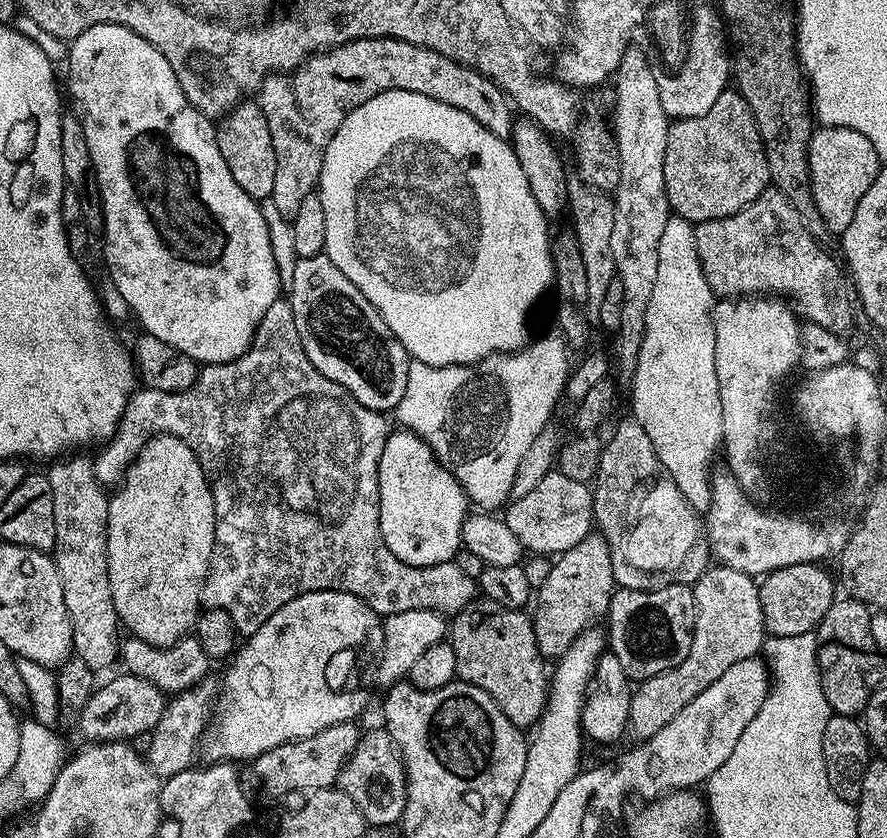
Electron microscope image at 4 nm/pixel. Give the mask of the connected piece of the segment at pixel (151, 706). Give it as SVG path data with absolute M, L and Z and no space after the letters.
M121 674L114 677L109 684L104 684L101 688L99 685L88 697L83 708L79 709L80 732L88 742L131 741L133 736L151 732L158 718L162 718L165 703L165 693L160 692L158 686L137 676Z

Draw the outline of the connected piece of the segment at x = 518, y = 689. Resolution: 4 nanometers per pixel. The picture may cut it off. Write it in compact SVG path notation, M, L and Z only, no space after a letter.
M481 599L466 605L450 620L450 643L456 655L457 677L478 686L478 690L486 690L502 714L521 730L539 725L550 691L550 672L544 669L546 660L534 638L532 616L526 613Z

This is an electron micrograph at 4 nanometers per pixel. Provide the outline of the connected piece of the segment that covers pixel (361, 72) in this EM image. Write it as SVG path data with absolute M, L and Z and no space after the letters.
M351 40L349 44L339 44L336 48L329 48L323 52L318 52L314 56L309 56L295 72L287 74L270 74L267 76L258 89L258 103L262 114L266 114L266 126L270 126L270 144L274 146L274 158L276 165L274 166L274 190L270 199L274 202L274 206L278 206L279 213L282 218L289 222L296 219L299 208L302 207L302 198L313 195L317 191L320 175L322 174L322 162L326 158L326 150L330 146L330 142L334 138L334 134L338 130L338 126L342 126L344 119L354 111L358 106L362 106L362 102L370 102L370 98L374 98L378 94L382 94L386 90L410 90L414 94L426 94L426 98L434 98L438 102L446 102L446 106L454 106L458 110L462 110L466 114L470 114L470 118L474 118L482 126L486 126L486 130L490 130L495 136L505 138L511 137L512 126L514 123L513 105L510 103L503 90L498 87L493 80L486 78L481 72L476 72L473 68L467 68L464 64L460 64L457 60L446 58L442 54L438 54L429 48L422 46L414 46L405 40Z

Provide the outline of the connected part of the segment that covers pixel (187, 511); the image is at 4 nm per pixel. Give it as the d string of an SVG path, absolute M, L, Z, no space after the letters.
M167 434L153 435L148 442L149 444L141 452L139 449L135 453L132 465L128 467L128 471L124 473L118 487L113 491L117 492L111 493L108 502L108 577L110 578L110 594L114 598L114 610L118 614L121 625L131 635L142 638L142 642L150 642L159 648L169 648L195 629L196 619L201 614L200 595L216 541L216 511L208 479L202 470L200 460L196 457L196 453L190 450L190 446L186 446L186 442Z

